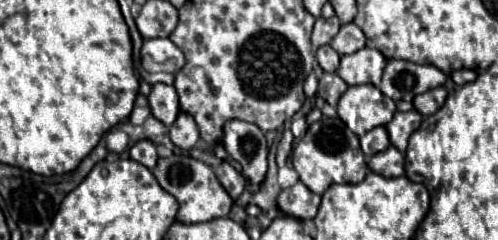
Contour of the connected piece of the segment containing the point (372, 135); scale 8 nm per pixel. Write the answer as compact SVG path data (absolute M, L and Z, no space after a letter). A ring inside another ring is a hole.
M374 127L370 133L360 137L360 145L366 157L372 157L374 153L380 153L390 147L390 139L386 135L386 127Z

